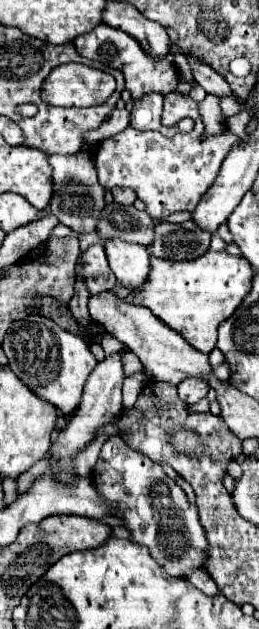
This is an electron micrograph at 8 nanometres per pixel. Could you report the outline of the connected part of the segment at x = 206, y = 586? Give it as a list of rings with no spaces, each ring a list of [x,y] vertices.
[[[193,572],[193,574],[189,574],[189,582],[195,586],[195,588],[199,588],[203,594],[207,594],[207,596],[217,596],[217,594],[221,594],[219,592],[219,588],[217,588],[217,584],[209,578],[209,574],[205,574],[205,572]]]

